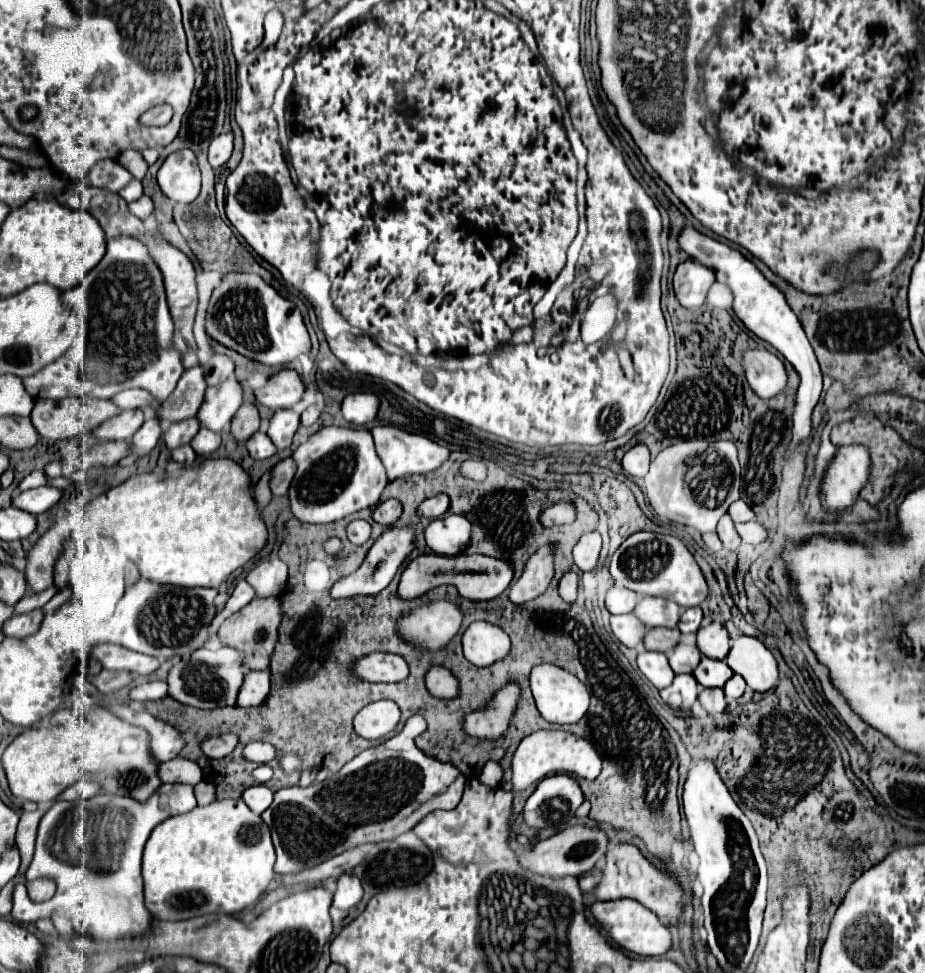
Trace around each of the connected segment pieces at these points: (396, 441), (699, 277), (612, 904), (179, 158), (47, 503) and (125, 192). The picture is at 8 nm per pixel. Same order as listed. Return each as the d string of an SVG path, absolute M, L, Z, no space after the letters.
M378 425L372 429L372 437L374 437L374 443L376 443L376 453L380 457L380 461L384 463L386 467L386 473L388 473L388 479L394 481L394 479L400 479L404 475L414 475L414 473L428 473L428 471L434 471L436 467L440 467L450 451L422 435L416 435L416 433L408 433L404 429L398 429L394 425Z
M688 259L674 273L674 291L682 307L698 309L706 301L706 293L714 283L714 271Z
M618 899L618 901L596 901L592 905L592 915L602 923L602 927L612 935L612 939L626 951L636 953L636 955L646 955L646 957L658 957L670 951L672 947L672 937L666 925L648 911L644 905L640 905L634 899Z
M180 149L166 157L158 171L164 195L174 203L192 203L200 193L200 169L192 149Z
M44 485L44 487L36 487L36 489L22 491L22 493L14 495L12 505L28 511L30 515L40 515L40 513L48 511L52 505L56 505L60 501L60 497L62 497L60 489Z
M132 179L132 183L130 183L128 187L124 187L124 189L120 191L120 195L122 195L128 203L138 201L138 199L142 197L142 183L140 183L138 179Z

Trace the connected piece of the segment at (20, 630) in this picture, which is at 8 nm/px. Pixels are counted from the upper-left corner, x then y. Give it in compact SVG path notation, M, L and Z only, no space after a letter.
M34 609L22 615L12 615L8 623L4 623L4 633L6 637L28 637L40 629L42 617L44 617L42 609Z

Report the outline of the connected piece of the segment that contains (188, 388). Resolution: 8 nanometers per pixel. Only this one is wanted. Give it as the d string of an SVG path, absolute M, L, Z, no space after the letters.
M200 365L186 369L178 381L178 387L158 411L162 421L182 421L194 417L200 409L206 387L208 385L204 383L204 369Z

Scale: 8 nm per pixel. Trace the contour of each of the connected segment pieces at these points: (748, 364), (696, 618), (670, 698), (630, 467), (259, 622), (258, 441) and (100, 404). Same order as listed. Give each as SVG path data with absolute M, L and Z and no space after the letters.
M764 347L748 349L744 353L744 373L754 393L762 399L780 395L788 383L784 363Z
M690 607L690 609L682 611L678 629L682 633L696 633L700 629L700 623L702 623L702 609L700 607Z
M676 675L674 683L666 689L662 689L660 695L662 695L664 703L668 703L672 709L688 711L694 705L698 691L700 691L700 685L694 679L694 675Z
M638 443L624 453L622 467L626 469L626 473L642 477L642 475L648 473L648 465L650 465L650 451L648 451L646 445Z
M278 597L254 599L244 609L240 609L238 613L234 613L232 617L228 617L222 623L218 637L224 645L228 645L244 655L246 669L266 671L270 665L270 655L272 655L274 645L276 645L276 631L280 625L280 617L282 617L282 613L280 613L280 599Z
M254 433L248 441L246 441L246 447L250 451L250 457L252 459L268 459L276 453L276 447L274 443L268 439L266 433Z
M68 397L68 399L60 399L60 401L58 399L52 399L52 401L44 399L44 401L34 403L30 421L40 437L56 441L56 439L70 439L70 437L78 437L82 433L90 433L102 421L106 421L118 413L120 413L120 409L112 401L106 401L106 399L92 399L92 397L86 397L86 399Z

